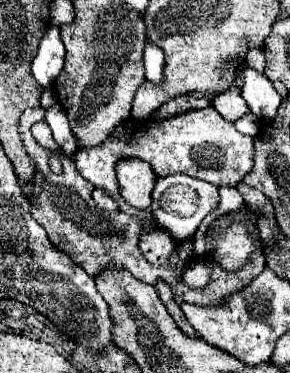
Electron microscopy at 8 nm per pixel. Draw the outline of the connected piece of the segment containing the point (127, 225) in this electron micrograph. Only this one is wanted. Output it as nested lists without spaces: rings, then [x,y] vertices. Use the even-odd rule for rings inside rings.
[[[29,108],[29,110],[25,110],[25,112],[23,112],[23,114],[21,114],[21,118],[19,118],[19,132],[21,132],[21,140],[23,140],[23,146],[25,146],[25,150],[27,150],[27,152],[29,152],[29,156],[31,156],[31,158],[33,158],[33,160],[35,160],[35,162],[37,162],[37,172],[43,172],[43,174],[47,174],[47,180],[45,180],[45,184],[43,184],[43,192],[41,192],[41,194],[39,194],[39,196],[37,196],[37,204],[33,204],[33,206],[31,206],[31,212],[33,212],[33,218],[35,218],[35,220],[37,220],[37,222],[39,222],[39,224],[41,224],[41,226],[43,226],[43,228],[45,228],[45,230],[47,230],[47,236],[49,236],[49,240],[51,240],[51,242],[53,242],[53,244],[55,244],[55,248],[59,248],[59,250],[61,250],[61,252],[67,252],[67,256],[69,256],[69,258],[71,258],[71,260],[73,260],[73,262],[75,262],[75,264],[77,264],[77,266],[81,266],[81,268],[83,268],[83,270],[85,270],[85,272],[87,272],[87,274],[89,274],[89,276],[97,276],[97,274],[101,274],[101,272],[103,272],[103,270],[107,270],[107,268],[111,268],[111,270],[113,270],[113,268],[123,268],[123,270],[127,270],[127,272],[131,272],[131,274],[133,274],[133,276],[135,276],[135,278],[137,278],[137,280],[141,280],[141,282],[147,282],[147,284],[151,284],[151,286],[155,286],[155,284],[157,284],[157,282],[159,282],[159,280],[163,280],[163,282],[167,282],[167,284],[169,284],[169,286],[171,286],[171,290],[173,290],[173,294],[175,294],[175,296],[181,296],[181,298],[183,298],[183,300],[185,300],[185,302],[193,302],[193,304],[217,304],[217,302],[221,302],[221,300],[223,300],[223,298],[227,298],[227,296],[231,296],[231,294],[235,294],[235,292],[239,292],[239,290],[241,290],[241,288],[245,288],[245,286],[247,286],[247,284],[249,284],[249,282],[251,282],[251,280],[253,280],[253,278],[255,278],[255,276],[257,276],[257,274],[261,274],[261,270],[263,270],[263,268],[265,268],[265,256],[263,256],[263,254],[261,254],[261,252],[259,252],[259,250],[257,250],[257,252],[253,252],[253,254],[251,254],[251,260],[249,260],[249,262],[247,262],[247,264],[245,264],[245,266],[243,266],[243,268],[239,268],[239,272],[235,272],[235,274],[233,274],[233,272],[223,272],[223,268],[219,268],[219,264],[217,264],[217,260],[215,260],[215,256],[213,256],[213,236],[215,236],[215,234],[223,234],[223,232],[225,232],[225,230],[227,230],[227,228],[229,228],[229,226],[231,226],[231,224],[233,224],[233,222],[239,222],[239,224],[247,224],[247,226],[249,226],[249,234],[251,234],[251,236],[253,236],[253,238],[257,238],[257,230],[255,230],[255,228],[253,228],[253,224],[251,224],[251,222],[249,222],[249,220],[247,220],[247,216],[243,216],[243,214],[237,214],[237,212],[231,212],[231,214],[225,214],[225,216],[219,216],[219,218],[217,218],[217,220],[213,220],[213,222],[211,222],[211,224],[209,224],[209,226],[207,226],[207,230],[205,230],[205,234],[203,234],[203,238],[205,238],[205,242],[207,242],[207,252],[205,252],[205,258],[213,258],[213,260],[211,260],[211,262],[213,262],[213,272],[211,272],[211,278],[209,278],[209,284],[207,284],[207,286],[205,286],[205,288],[203,288],[203,290],[191,290],[191,288],[189,288],[189,286],[185,286],[185,282],[183,282],[183,278],[181,278],[181,274],[183,274],[183,268],[179,268],[179,262],[181,262],[181,260],[179,260],[179,240],[175,240],[175,238],[173,238],[173,242],[175,242],[175,248],[173,248],[173,252],[171,252],[171,254],[169,254],[169,264],[167,264],[167,266],[161,266],[161,268],[157,268],[157,266],[151,266],[151,264],[149,264],[149,262],[147,262],[147,260],[145,260],[145,256],[143,256],[143,254],[141,254],[141,250],[139,250],[139,238],[141,238],[141,232],[143,232],[143,226],[141,226],[141,222],[139,222],[139,218],[137,218],[137,216],[129,216],[129,214],[125,214],[125,212],[121,212],[121,214],[113,214],[113,212],[107,212],[107,210],[105,210],[105,214],[103,214],[103,210],[101,210],[101,208],[99,208],[99,206],[97,206],[97,204],[95,204],[95,202],[93,202],[93,198],[91,198],[91,192],[93,192],[93,190],[95,190],[95,186],[93,186],[93,184],[91,184],[91,182],[87,182],[87,180],[85,180],[85,178],[83,178],[83,176],[81,176],[81,174],[79,174],[79,172],[77,172],[77,168],[75,168],[75,162],[73,162],[73,160],[71,160],[71,158],[67,158],[67,156],[63,156],[63,154],[57,154],[57,152],[53,152],[53,150],[47,150],[47,148],[43,148],[43,146],[39,146],[39,144],[37,144],[37,142],[35,142],[35,138],[33,138],[33,136],[31,136],[31,126],[33,126],[33,124],[35,124],[35,122],[41,122],[41,120],[45,120],[45,110],[43,110],[43,108]],[[55,154],[57,154],[57,156],[59,156],[59,158],[61,158],[61,164],[63,164],[63,174],[53,174],[53,172],[51,172],[51,168],[49,168],[49,158],[51,158],[51,156],[55,156]]]

